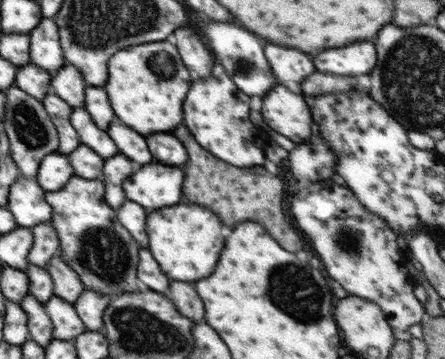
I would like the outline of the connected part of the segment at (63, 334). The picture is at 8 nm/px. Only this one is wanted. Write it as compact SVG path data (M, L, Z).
M56 295L47 302L47 309L55 324L55 338L73 341L87 328L73 303Z

